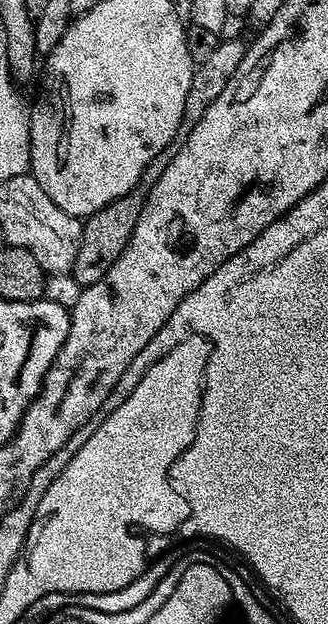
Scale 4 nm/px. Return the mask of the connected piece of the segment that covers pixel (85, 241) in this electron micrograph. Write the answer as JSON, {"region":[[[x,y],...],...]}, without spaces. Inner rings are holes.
{"region":[[[224,38],[217,45],[217,49],[213,49],[213,54],[208,59],[197,64],[191,73],[189,94],[185,97],[183,120],[181,125],[177,125],[177,133],[173,137],[173,141],[169,141],[169,145],[165,145],[165,149],[161,149],[161,153],[157,153],[157,157],[153,157],[153,161],[149,161],[145,173],[141,173],[139,183],[132,191],[125,193],[119,199],[114,199],[112,203],[105,205],[97,213],[86,216],[77,257],[69,272],[78,281],[80,287],[91,287],[97,281],[101,281],[101,277],[105,277],[105,273],[109,273],[113,261],[117,261],[117,257],[121,257],[125,245],[129,245],[129,237],[137,225],[137,217],[141,217],[141,209],[145,205],[148,193],[153,189],[153,185],[157,185],[161,173],[165,173],[165,169],[169,169],[169,161],[173,161],[173,157],[177,157],[177,153],[181,150],[181,145],[185,145],[189,133],[193,133],[193,125],[197,121],[201,121],[201,117],[205,117],[205,109],[209,109],[209,105],[213,105],[213,101],[217,101],[217,97],[221,97],[225,85],[229,85],[229,81],[235,78],[247,49],[246,42]]]}

